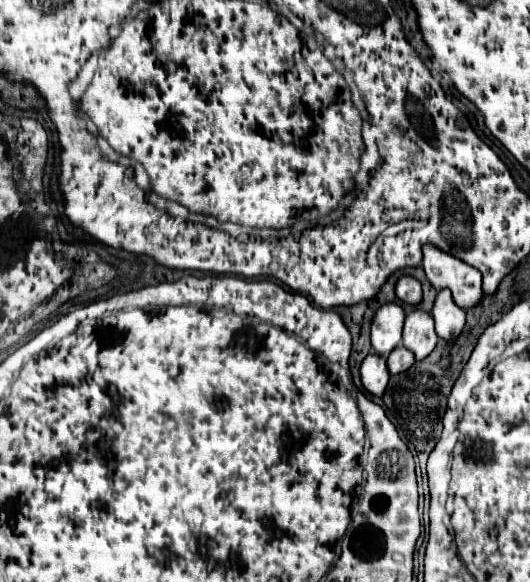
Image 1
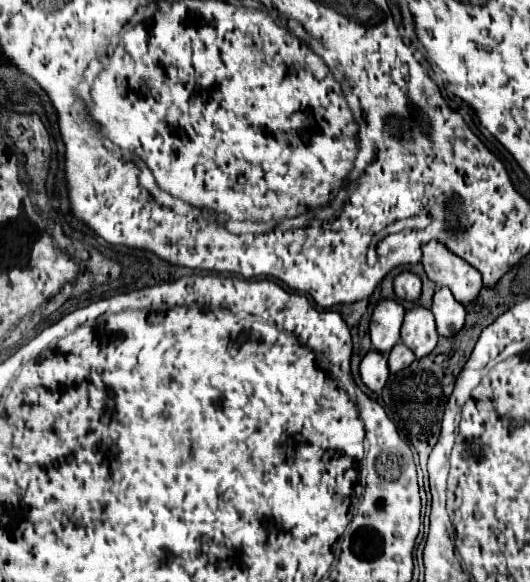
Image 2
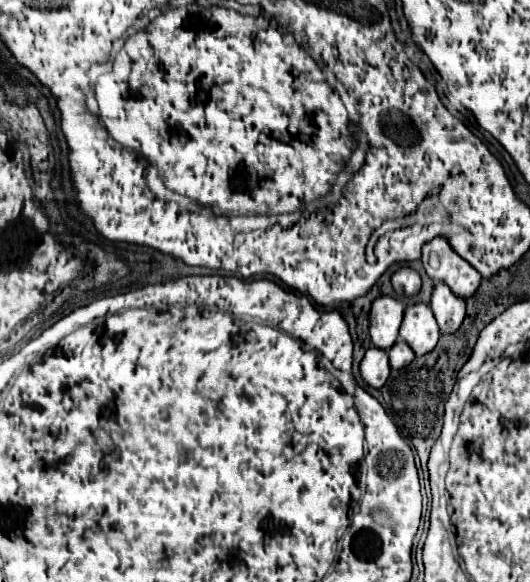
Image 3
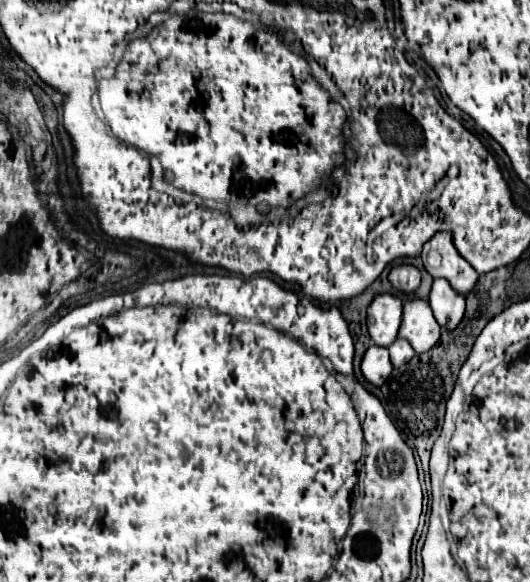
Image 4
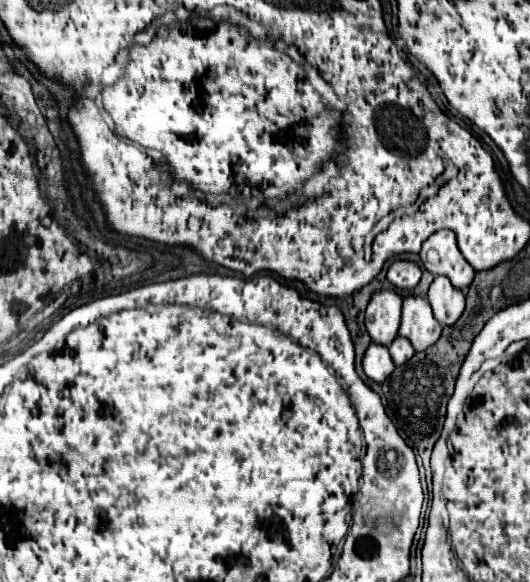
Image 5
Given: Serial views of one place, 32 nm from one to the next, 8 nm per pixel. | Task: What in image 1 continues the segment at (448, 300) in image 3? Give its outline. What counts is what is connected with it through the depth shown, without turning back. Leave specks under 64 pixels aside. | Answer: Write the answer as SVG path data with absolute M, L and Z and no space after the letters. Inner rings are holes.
M440 290L432 308L432 318L436 322L436 334L444 340L454 340L460 336L466 324L466 312L458 308L448 290Z

